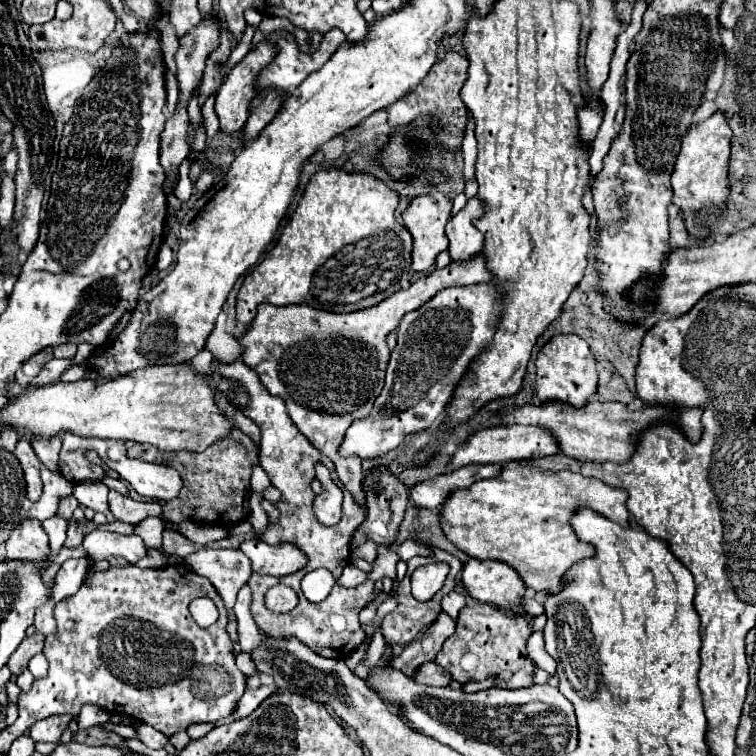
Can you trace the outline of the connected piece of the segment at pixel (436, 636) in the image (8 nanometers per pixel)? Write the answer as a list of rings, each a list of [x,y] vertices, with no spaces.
[[[442,611],[438,619],[424,631],[424,635],[418,641],[406,645],[400,657],[388,659],[390,667],[400,669],[404,671],[404,675],[410,677],[422,663],[434,661],[436,653],[442,649],[444,641],[454,633],[454,629],[456,629],[456,621]]]

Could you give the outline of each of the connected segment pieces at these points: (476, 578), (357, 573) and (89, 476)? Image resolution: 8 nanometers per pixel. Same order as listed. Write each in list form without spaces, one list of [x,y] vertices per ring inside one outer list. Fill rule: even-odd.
[[[468,559],[462,569],[462,583],[470,597],[522,613],[520,599],[524,597],[524,581],[508,563],[496,559]]]
[[[348,563],[348,567],[344,569],[344,573],[342,573],[340,579],[338,579],[338,583],[340,583],[342,587],[358,587],[358,585],[362,585],[364,581],[366,581],[366,573],[360,571],[360,569],[356,569],[352,563]]]
[[[64,435],[60,451],[60,473],[68,481],[98,481],[104,475],[104,469],[100,465],[94,465],[86,459],[86,453],[90,449],[94,449],[94,439]]]

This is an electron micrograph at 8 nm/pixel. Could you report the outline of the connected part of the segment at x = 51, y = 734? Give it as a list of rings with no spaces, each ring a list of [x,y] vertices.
[[[50,715],[30,727],[30,737],[34,741],[56,743],[56,741],[60,741],[60,735],[68,727],[70,719],[72,719],[72,715]]]

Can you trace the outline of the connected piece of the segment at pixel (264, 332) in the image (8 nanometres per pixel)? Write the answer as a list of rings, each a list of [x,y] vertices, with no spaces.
[[[480,251],[464,263],[452,261],[448,267],[420,277],[408,289],[400,289],[382,303],[354,313],[338,315],[308,305],[276,307],[262,303],[250,327],[238,337],[238,343],[242,345],[242,359],[260,375],[262,385],[272,395],[286,401],[286,409],[294,425],[316,449],[332,459],[340,481],[354,495],[354,499],[364,505],[364,469],[358,457],[342,457],[340,445],[346,429],[356,419],[372,413],[374,399],[384,387],[382,379],[390,357],[386,335],[398,327],[400,319],[408,311],[418,309],[438,291],[456,285],[486,283],[490,279],[494,281],[494,275],[486,267],[486,255]]]

